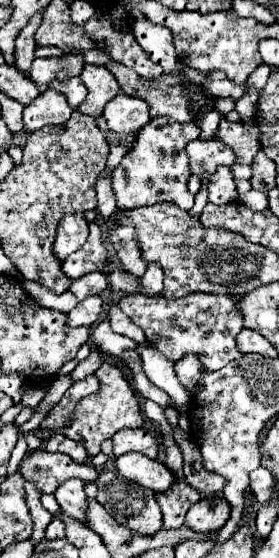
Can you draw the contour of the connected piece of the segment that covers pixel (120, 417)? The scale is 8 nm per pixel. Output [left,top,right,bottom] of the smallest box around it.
[62,363,144,457]

